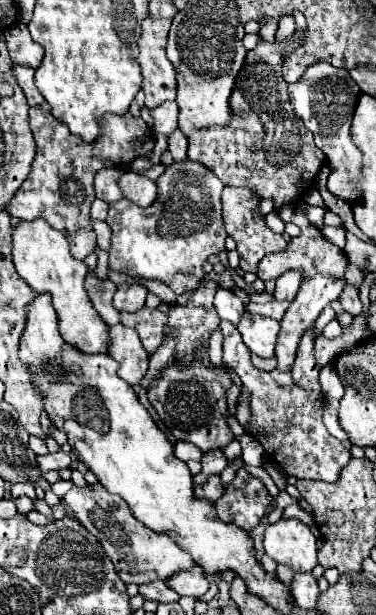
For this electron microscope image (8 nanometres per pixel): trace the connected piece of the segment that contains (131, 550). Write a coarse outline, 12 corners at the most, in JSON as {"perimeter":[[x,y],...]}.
{"perimeter":[[102,486],[62,502],[130,584],[170,580],[196,562]]}

